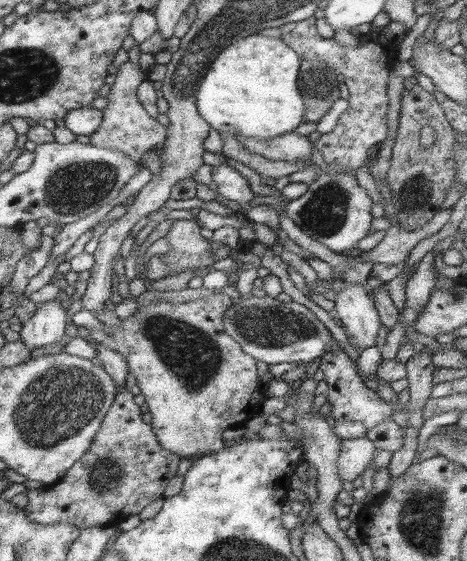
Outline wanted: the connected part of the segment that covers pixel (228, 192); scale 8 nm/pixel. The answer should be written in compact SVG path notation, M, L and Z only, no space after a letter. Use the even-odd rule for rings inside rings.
M218 165L214 167L212 177L212 181L216 183L216 195L222 195L226 201L236 203L240 213L246 213L250 209L250 203L256 199L256 195L252 195L250 185L238 171L234 171L230 165Z

